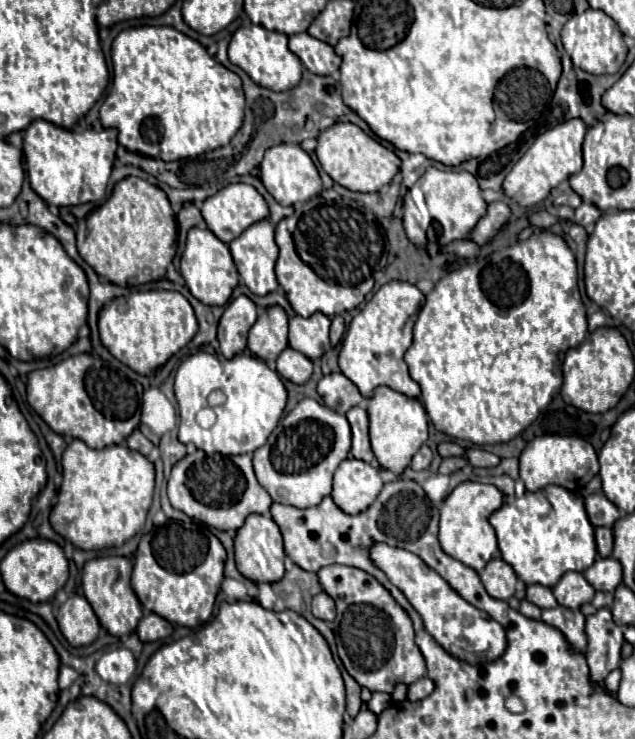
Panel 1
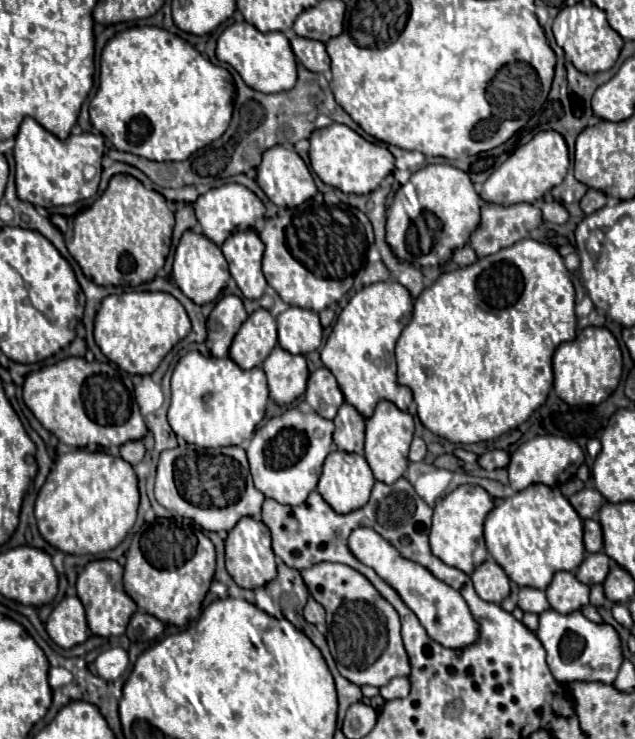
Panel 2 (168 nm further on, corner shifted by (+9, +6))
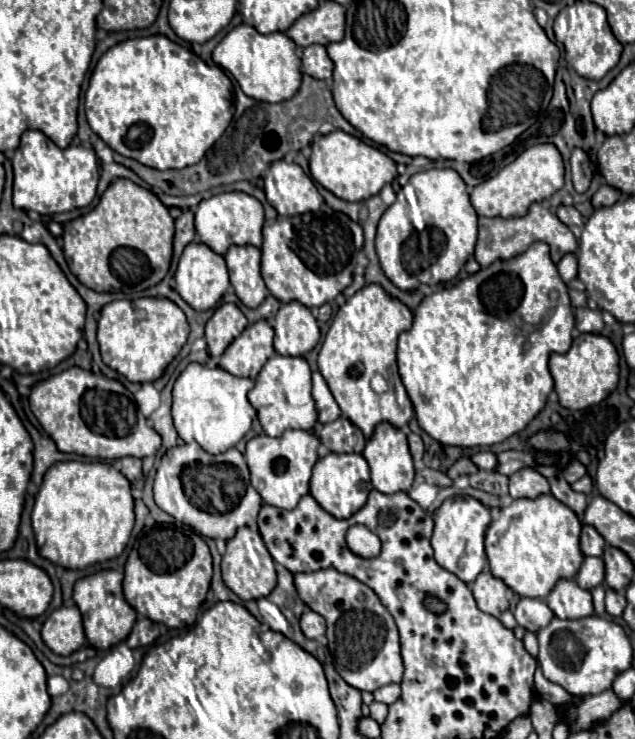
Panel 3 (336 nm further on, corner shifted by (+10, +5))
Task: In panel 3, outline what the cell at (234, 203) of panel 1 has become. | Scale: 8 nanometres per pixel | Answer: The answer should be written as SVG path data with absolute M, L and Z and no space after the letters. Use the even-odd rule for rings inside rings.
M221 192L207 200L201 200L195 212L195 230L201 236L201 242L207 244L213 252L225 254L225 250L231 244L243 246L253 244L261 246L261 228L263 228L263 206L257 198L245 194L245 192Z

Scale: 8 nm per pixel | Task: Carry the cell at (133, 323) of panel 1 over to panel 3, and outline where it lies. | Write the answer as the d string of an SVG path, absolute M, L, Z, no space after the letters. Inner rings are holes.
M169 298L113 300L101 308L97 340L103 362L123 374L129 382L153 382L177 356L189 336L183 310Z

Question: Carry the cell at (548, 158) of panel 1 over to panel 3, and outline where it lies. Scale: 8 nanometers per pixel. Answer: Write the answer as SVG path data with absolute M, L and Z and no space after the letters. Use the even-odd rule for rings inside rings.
M535 144L521 152L511 164L500 169L497 174L483 180L471 192L471 204L479 216L521 216L533 202L543 202L551 194L563 188L563 158L555 144Z

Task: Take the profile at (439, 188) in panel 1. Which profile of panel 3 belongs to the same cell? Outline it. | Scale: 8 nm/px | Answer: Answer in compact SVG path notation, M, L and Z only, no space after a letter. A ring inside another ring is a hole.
M451 168L413 174L397 193L393 206L381 216L379 226L377 256L381 268L401 290L415 290L421 282L433 286L453 280L467 256L473 254L477 240L477 212L469 202L467 184Z

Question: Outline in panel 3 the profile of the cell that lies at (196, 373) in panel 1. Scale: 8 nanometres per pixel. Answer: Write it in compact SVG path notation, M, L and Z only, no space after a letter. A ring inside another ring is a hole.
M191 362L173 384L173 424L177 434L185 442L197 442L209 454L221 454L233 448L251 428L251 422L257 418L253 404L247 394L253 388L251 378L237 378L223 368L207 368L203 364Z

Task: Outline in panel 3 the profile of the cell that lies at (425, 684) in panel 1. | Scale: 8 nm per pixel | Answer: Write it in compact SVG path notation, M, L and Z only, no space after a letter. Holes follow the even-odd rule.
M387 684L383 688L377 688L373 692L377 702L385 702L385 704L393 704L399 696L401 696L401 686L399 684Z

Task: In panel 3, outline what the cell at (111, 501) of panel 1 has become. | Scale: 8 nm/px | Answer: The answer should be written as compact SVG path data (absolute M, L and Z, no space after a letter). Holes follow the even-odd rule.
M57 462L39 488L31 512L39 554L71 570L119 556L135 522L131 482L107 462Z

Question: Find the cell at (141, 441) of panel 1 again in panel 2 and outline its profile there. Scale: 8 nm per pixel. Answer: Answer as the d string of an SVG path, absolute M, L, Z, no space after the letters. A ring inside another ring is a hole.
M128 441L128 443L124 443L124 445L120 447L120 455L122 455L122 459L128 461L132 467L134 467L136 463L142 461L144 453L146 453L146 449L144 449L142 441Z

